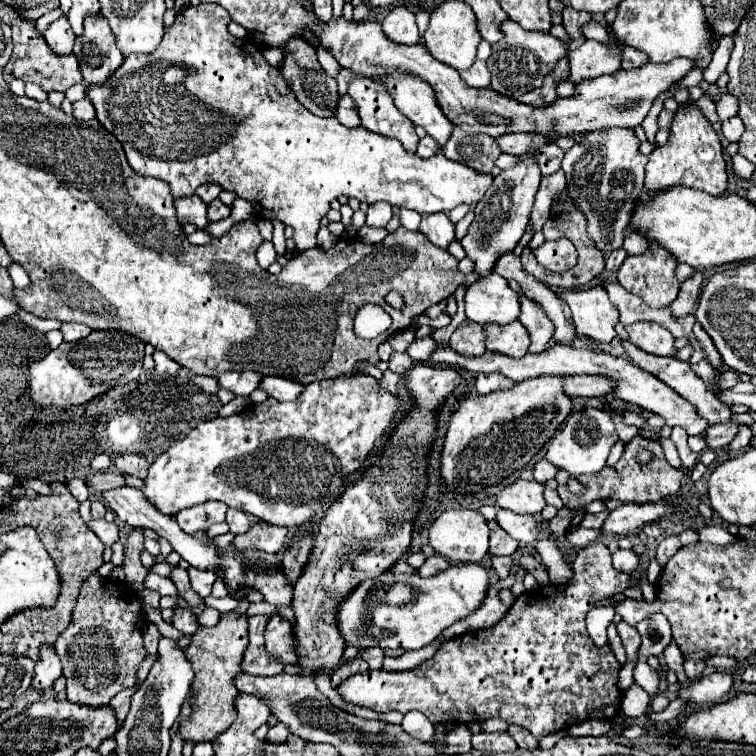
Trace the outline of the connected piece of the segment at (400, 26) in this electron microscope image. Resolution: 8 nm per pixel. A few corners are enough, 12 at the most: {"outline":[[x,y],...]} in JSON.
{"outline":[[392,9],[382,21],[384,35],[400,45],[418,43],[414,13]]}

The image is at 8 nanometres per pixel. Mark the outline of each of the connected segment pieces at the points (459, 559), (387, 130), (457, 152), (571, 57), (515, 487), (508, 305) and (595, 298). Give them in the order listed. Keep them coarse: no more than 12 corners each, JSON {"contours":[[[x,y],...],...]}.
{"contours":[[[472,509],[444,511],[428,545],[454,563],[488,553],[486,519]],[[354,77],[348,95],[362,125],[398,139],[414,153],[414,123],[388,91],[368,77]],[[454,127],[442,153],[490,173],[502,149],[490,135]],[[598,41],[568,51],[574,85],[620,69],[620,55]],[[518,479],[496,495],[502,509],[538,515],[544,485]],[[490,275],[466,291],[476,323],[518,321],[520,295]],[[604,287],[564,291],[578,335],[616,337],[618,309]]]}

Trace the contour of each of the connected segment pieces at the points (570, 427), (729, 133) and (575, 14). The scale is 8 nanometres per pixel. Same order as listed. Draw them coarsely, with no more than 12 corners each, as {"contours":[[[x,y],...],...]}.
{"contours":[[[596,407],[572,413],[546,459],[572,477],[598,473],[618,433]],[[740,117],[722,123],[722,135],[728,141],[738,141],[744,133]],[[564,7],[562,23],[570,39],[584,39],[582,27],[592,19],[586,11]]]}

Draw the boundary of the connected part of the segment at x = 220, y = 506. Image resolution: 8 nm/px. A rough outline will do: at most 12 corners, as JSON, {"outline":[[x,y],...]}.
{"outline":[[206,501],[176,513],[188,535],[224,523],[226,503]]}

